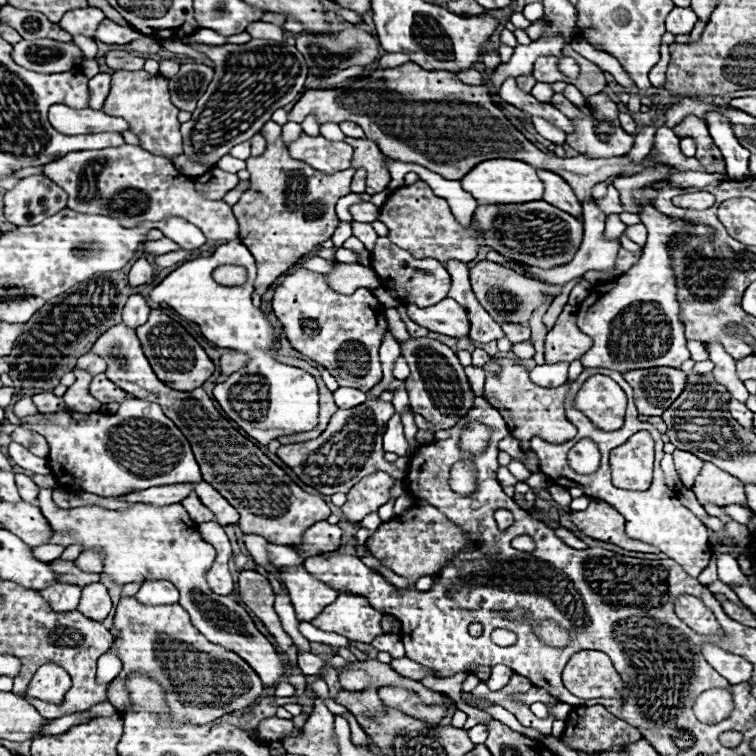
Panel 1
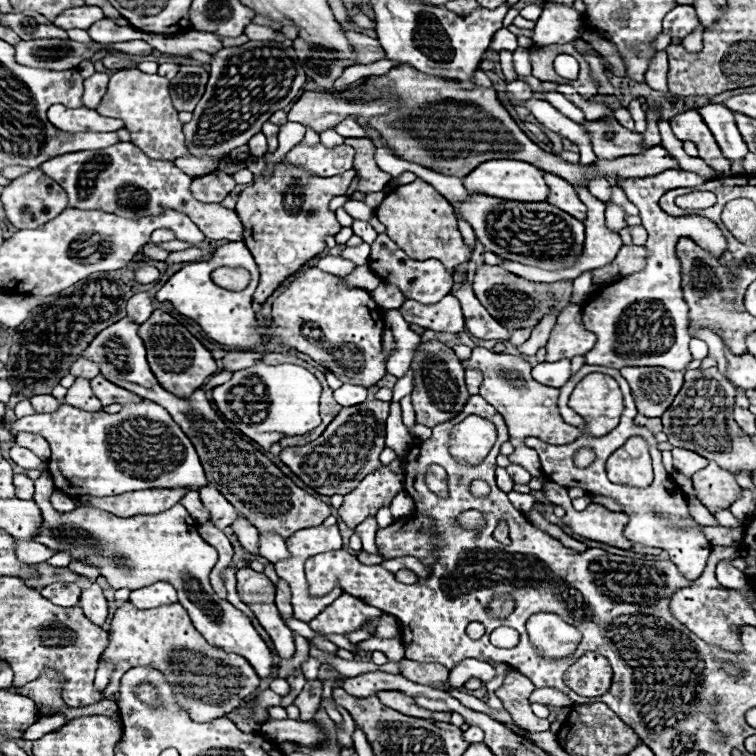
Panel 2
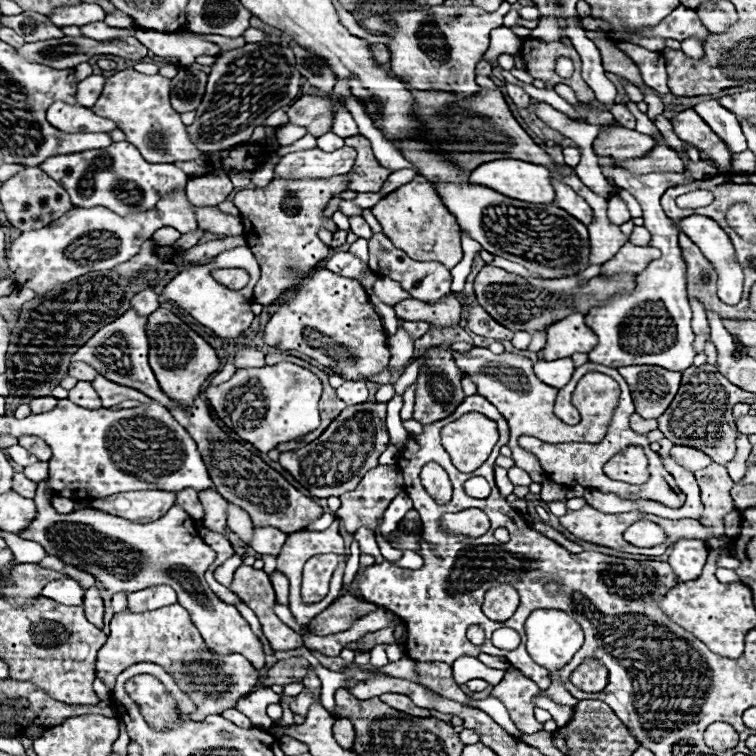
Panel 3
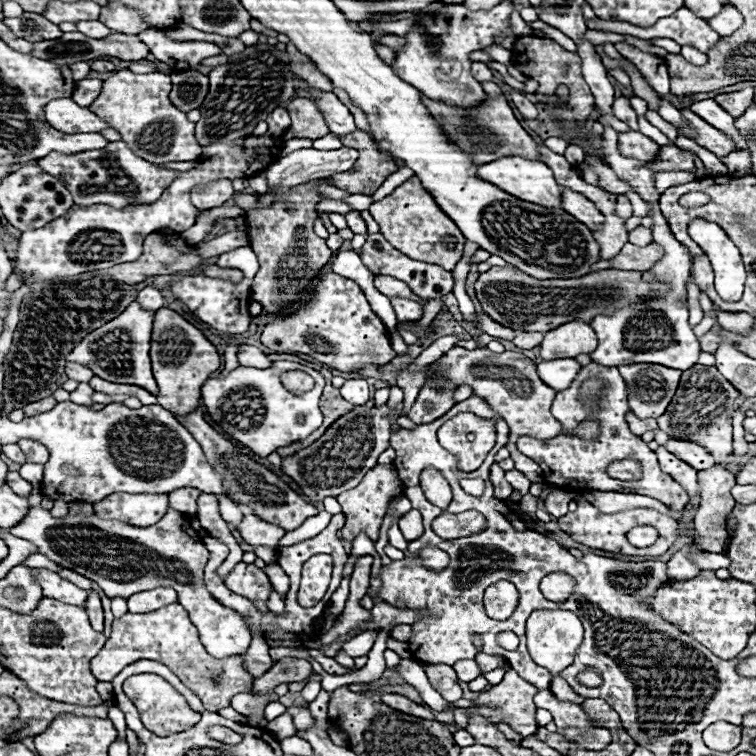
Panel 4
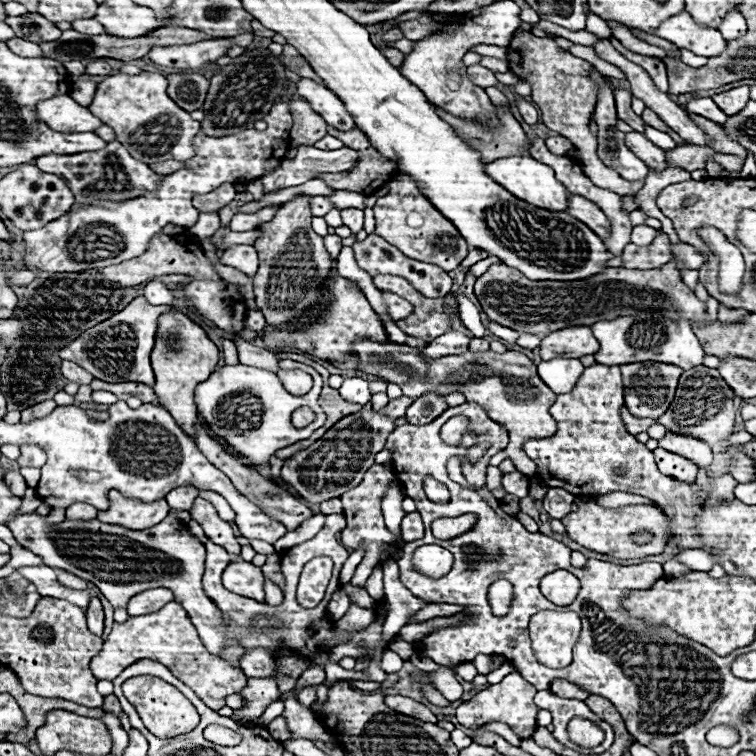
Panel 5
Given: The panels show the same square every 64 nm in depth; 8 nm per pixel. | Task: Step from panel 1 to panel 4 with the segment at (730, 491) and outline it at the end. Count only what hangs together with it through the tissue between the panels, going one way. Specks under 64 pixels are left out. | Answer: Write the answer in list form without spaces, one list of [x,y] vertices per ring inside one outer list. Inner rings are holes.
[[[712,466],[710,470],[698,472],[698,484],[702,488],[702,502],[694,518],[696,532],[706,542],[727,539],[725,518],[734,506],[730,494],[730,488],[736,484],[734,474],[720,466]]]

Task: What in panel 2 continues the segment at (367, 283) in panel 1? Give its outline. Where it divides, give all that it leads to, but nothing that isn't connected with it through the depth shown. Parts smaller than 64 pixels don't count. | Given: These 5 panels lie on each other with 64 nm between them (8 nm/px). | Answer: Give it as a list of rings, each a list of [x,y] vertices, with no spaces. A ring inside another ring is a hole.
[[[358,266],[352,274],[344,276],[344,280],[346,280],[350,286],[366,288],[368,292],[372,292],[372,290],[380,284],[380,278],[370,270],[370,266]]]

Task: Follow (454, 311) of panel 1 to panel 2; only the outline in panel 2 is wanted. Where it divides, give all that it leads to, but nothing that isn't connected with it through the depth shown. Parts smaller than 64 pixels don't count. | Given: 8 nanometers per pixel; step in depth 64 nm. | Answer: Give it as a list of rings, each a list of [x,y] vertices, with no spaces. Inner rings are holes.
[[[448,294],[438,304],[418,304],[416,300],[406,300],[400,308],[406,322],[418,324],[422,328],[438,332],[462,332],[464,316],[456,296]]]

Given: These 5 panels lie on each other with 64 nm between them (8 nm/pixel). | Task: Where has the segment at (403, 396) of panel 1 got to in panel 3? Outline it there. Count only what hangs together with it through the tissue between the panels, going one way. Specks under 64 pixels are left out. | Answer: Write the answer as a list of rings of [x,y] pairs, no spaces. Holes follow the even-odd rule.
[[[416,358],[416,360],[404,370],[404,374],[402,374],[402,376],[398,378],[398,382],[394,384],[394,390],[396,390],[398,394],[402,394],[404,388],[418,378],[418,372],[420,372],[420,366],[422,366],[422,364],[424,364],[424,360],[422,360],[422,358]]]

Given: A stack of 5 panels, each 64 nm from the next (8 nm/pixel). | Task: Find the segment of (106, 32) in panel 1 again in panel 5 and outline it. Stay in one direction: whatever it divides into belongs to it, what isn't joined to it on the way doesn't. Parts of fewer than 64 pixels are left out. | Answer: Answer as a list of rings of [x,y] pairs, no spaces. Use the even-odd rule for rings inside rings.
[[[88,18],[88,20],[74,20],[72,22],[72,30],[82,32],[82,34],[104,34],[102,24],[98,24],[96,20]]]

